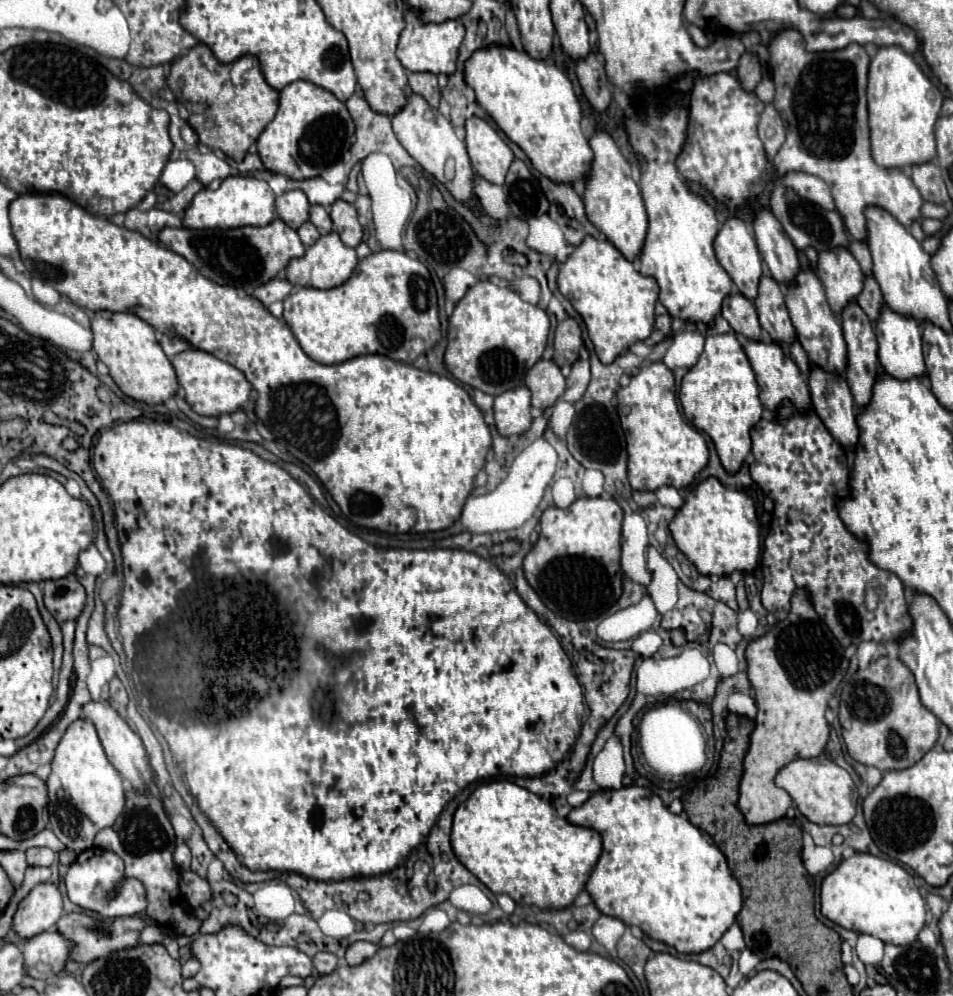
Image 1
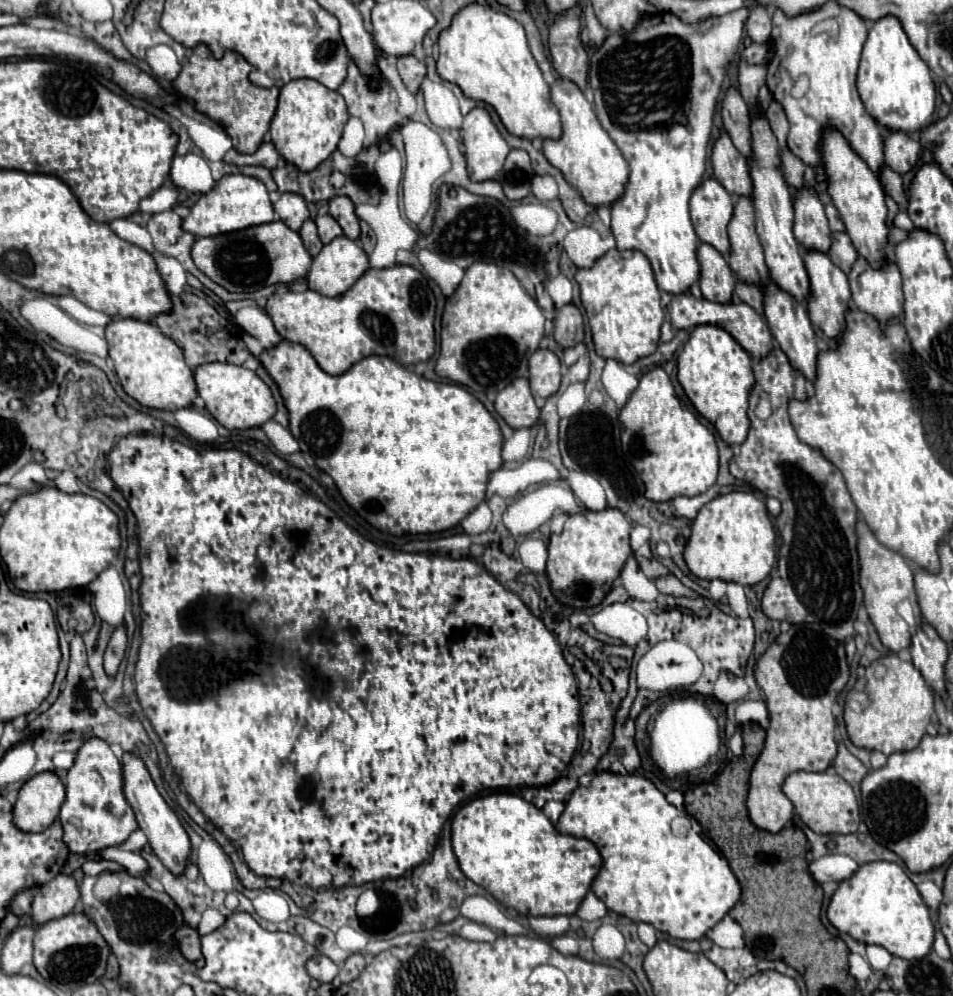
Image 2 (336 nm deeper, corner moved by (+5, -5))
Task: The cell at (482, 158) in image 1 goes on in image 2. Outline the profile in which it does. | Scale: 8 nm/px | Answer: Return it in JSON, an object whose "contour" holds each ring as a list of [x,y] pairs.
{"contour":[[[473,108],[465,116],[461,138],[465,144],[469,178],[475,182],[495,178],[511,148],[485,108]]]}

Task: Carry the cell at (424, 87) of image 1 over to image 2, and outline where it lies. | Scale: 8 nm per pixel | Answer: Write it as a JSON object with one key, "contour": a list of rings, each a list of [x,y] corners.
{"contour":[[[407,54],[407,56],[399,56],[397,58],[397,70],[399,70],[399,76],[403,80],[403,84],[407,86],[409,92],[417,92],[423,78],[425,78],[425,62],[417,60],[413,54]]]}

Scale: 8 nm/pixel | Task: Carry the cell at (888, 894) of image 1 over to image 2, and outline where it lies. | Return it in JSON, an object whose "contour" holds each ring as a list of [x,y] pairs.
{"contour":[[[895,862],[863,864],[851,878],[843,880],[831,898],[827,918],[839,932],[865,944],[879,944],[893,956],[905,960],[927,956],[935,938],[929,908],[925,906],[917,886]]]}

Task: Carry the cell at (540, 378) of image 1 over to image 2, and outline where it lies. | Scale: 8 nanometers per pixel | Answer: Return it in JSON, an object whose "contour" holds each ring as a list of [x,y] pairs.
{"contour":[[[537,350],[529,358],[529,384],[533,396],[549,398],[559,390],[561,362],[551,350]]]}

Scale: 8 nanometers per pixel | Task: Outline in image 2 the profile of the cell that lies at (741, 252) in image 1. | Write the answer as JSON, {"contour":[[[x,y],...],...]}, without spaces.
{"contour":[[[707,178],[693,190],[689,208],[697,238],[715,246],[721,254],[729,254],[727,222],[733,214],[731,194],[715,178]]]}

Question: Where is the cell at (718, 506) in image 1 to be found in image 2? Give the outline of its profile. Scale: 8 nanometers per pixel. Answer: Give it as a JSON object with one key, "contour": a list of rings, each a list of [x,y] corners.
{"contour":[[[733,491],[707,502],[693,520],[685,562],[703,580],[727,580],[741,586],[759,584],[775,564],[775,526],[765,502],[755,492]]]}

